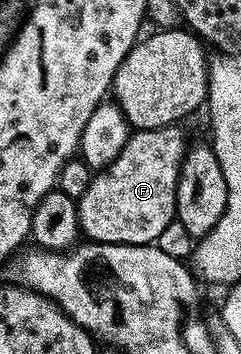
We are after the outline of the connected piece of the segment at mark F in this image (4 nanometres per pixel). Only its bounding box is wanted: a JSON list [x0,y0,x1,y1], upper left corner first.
[78,124,186,246]

